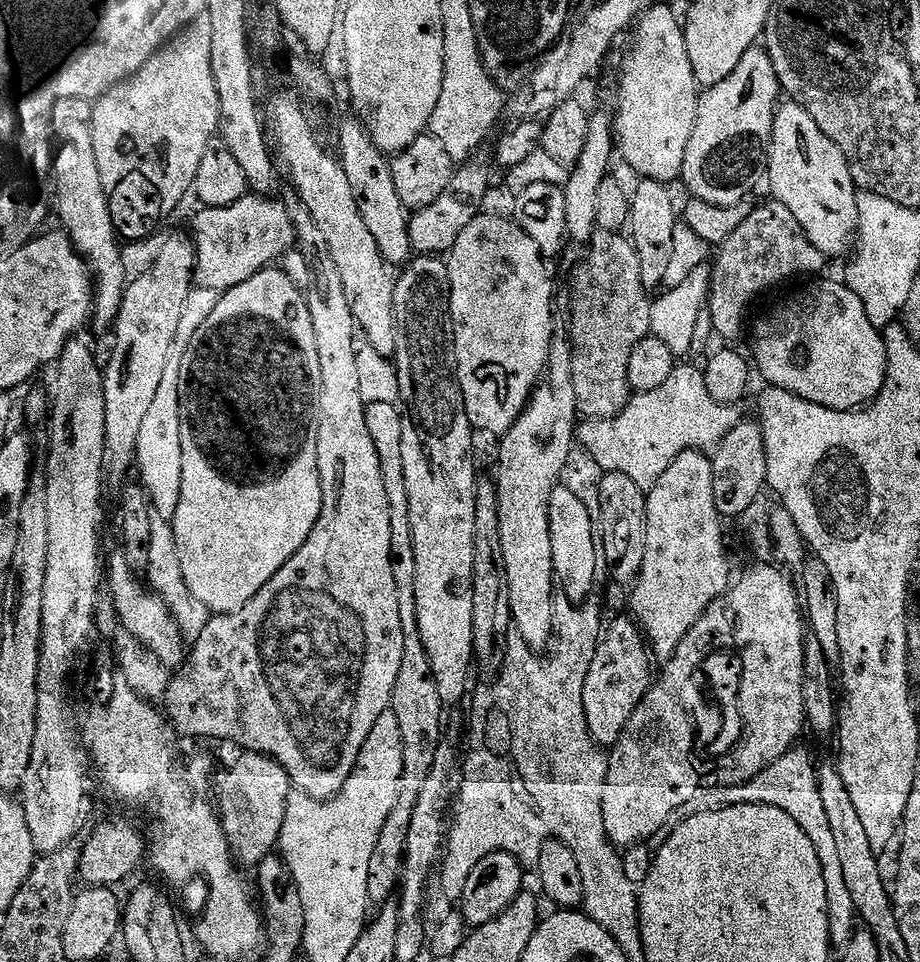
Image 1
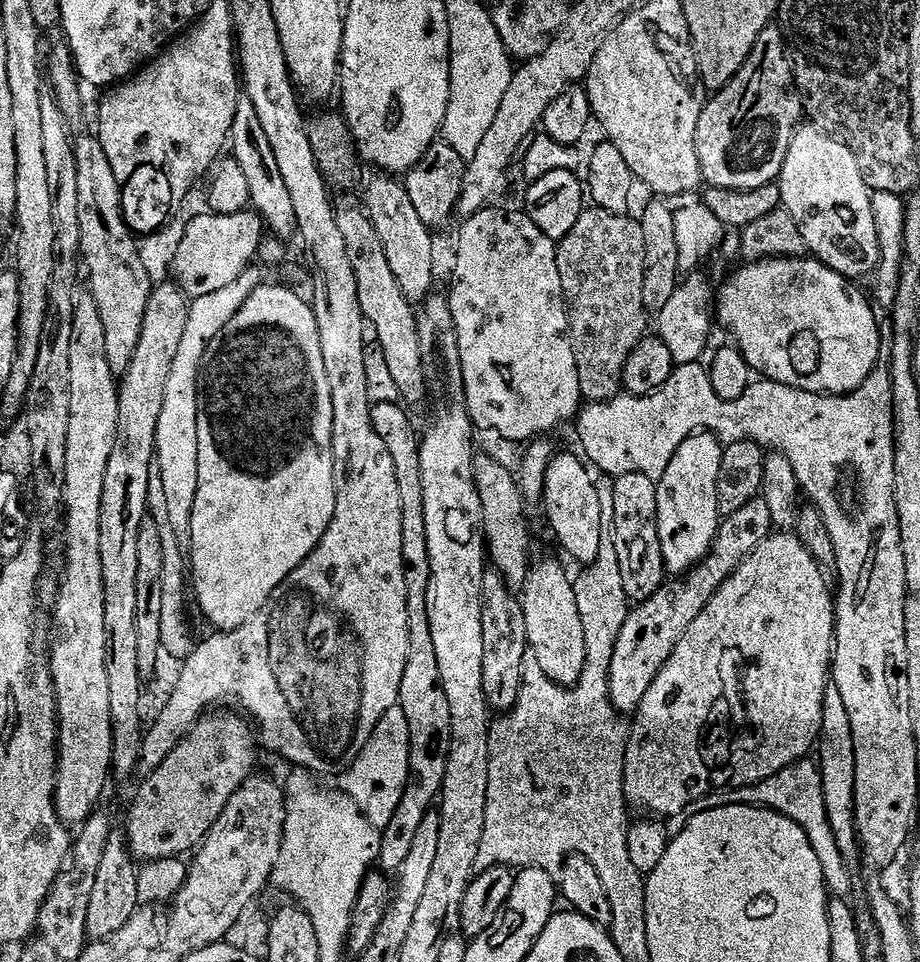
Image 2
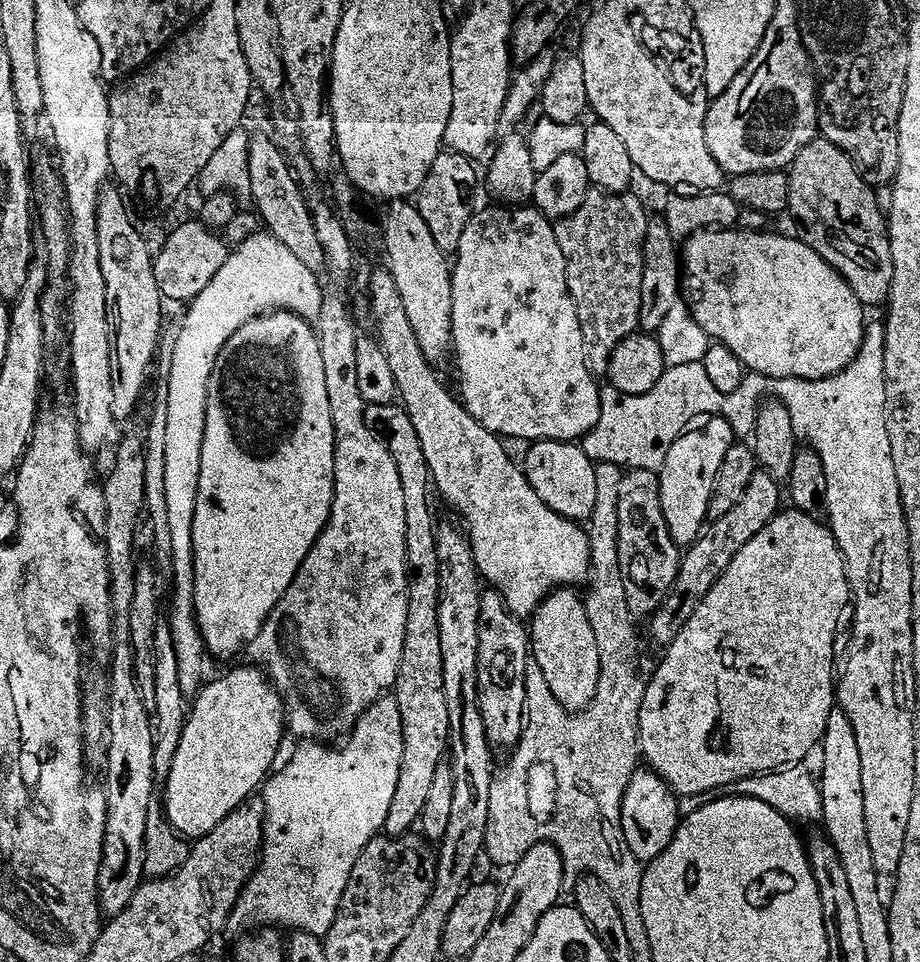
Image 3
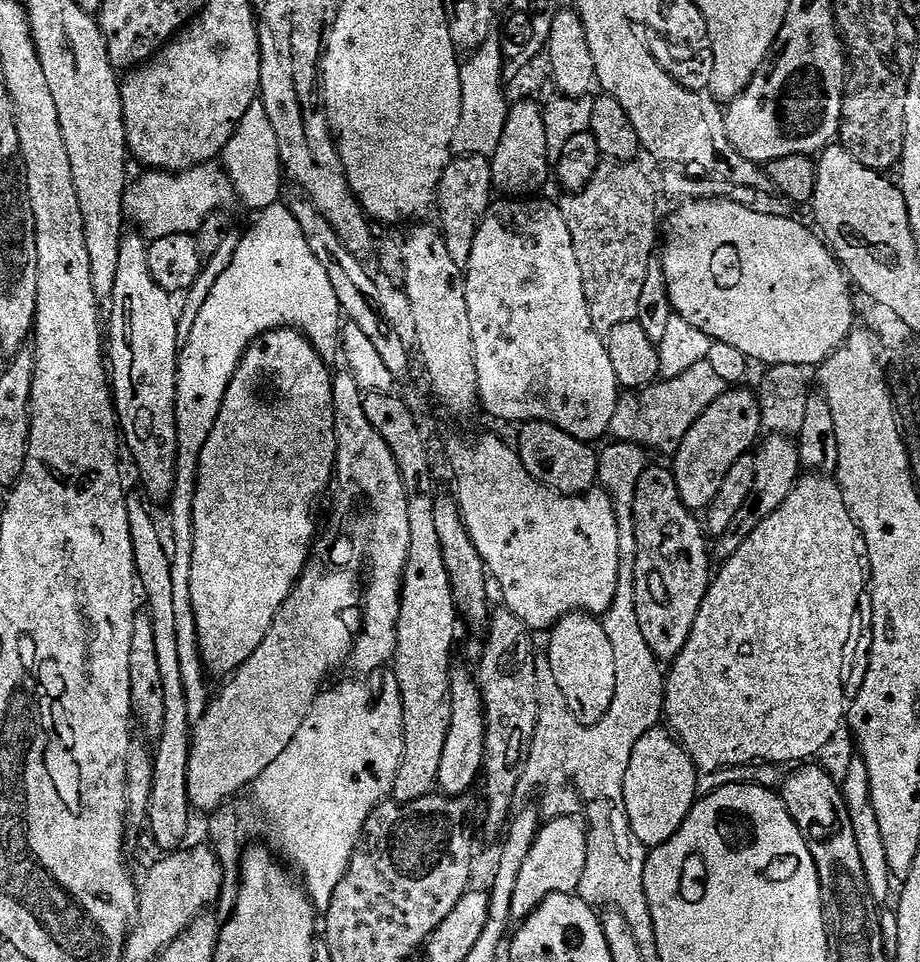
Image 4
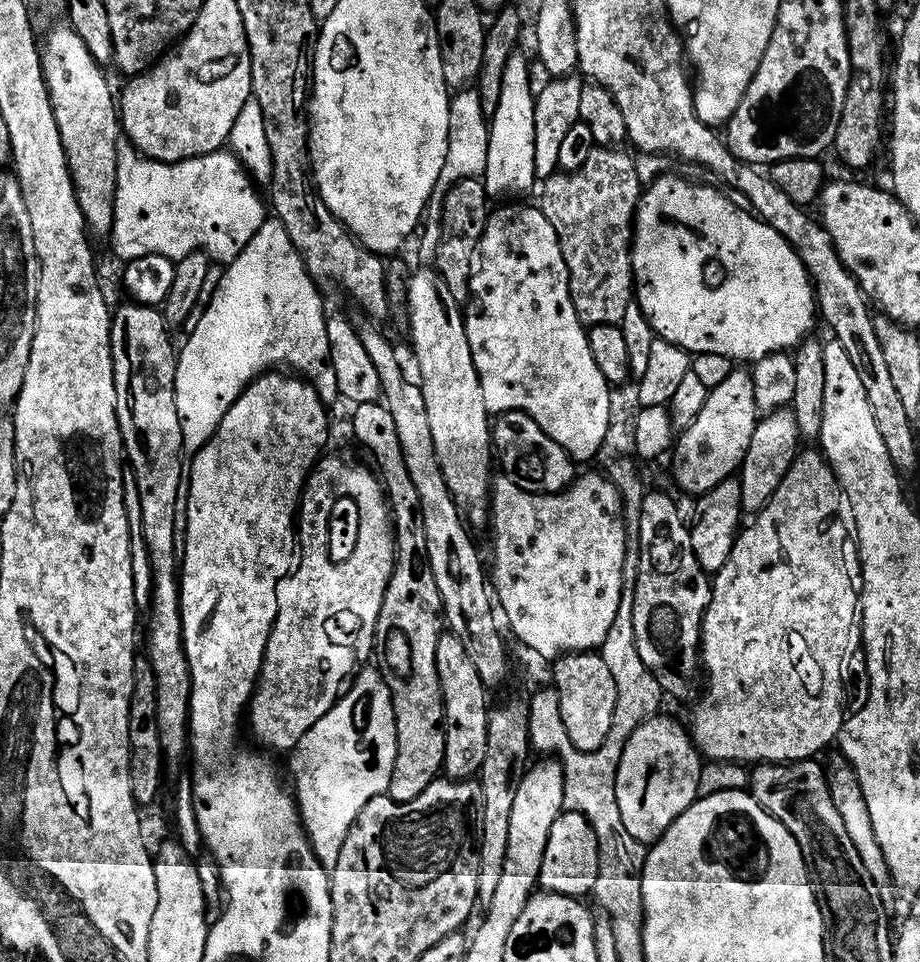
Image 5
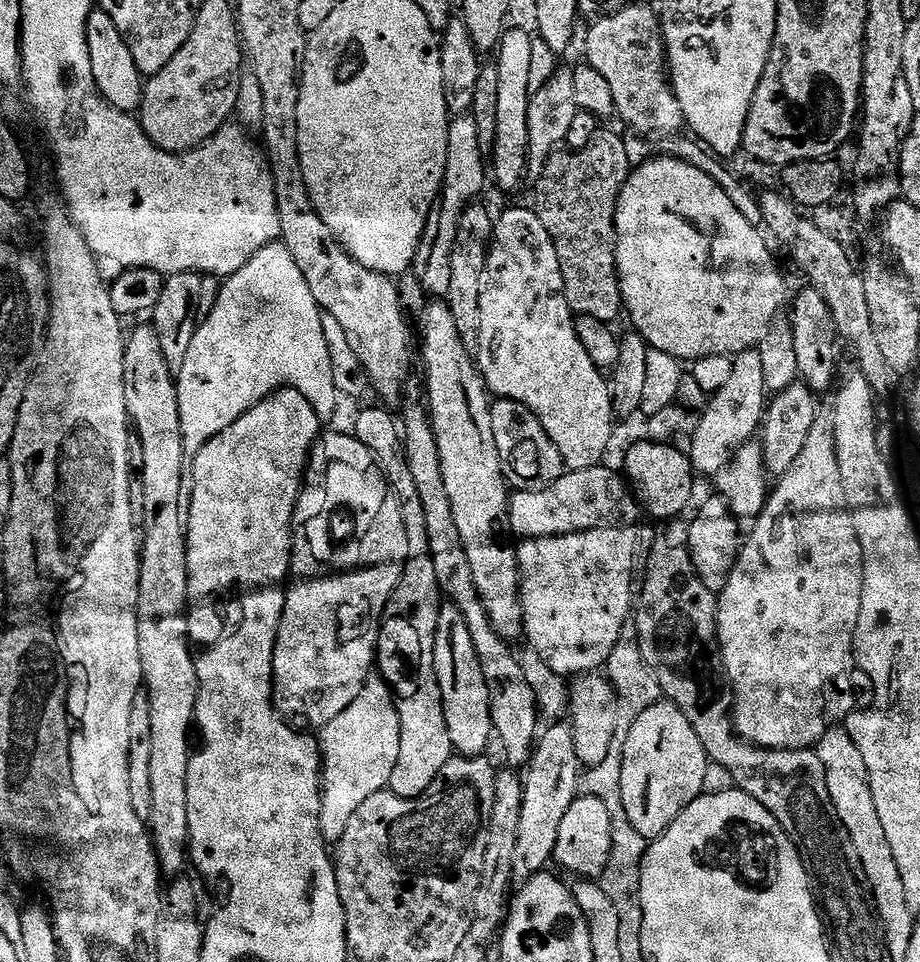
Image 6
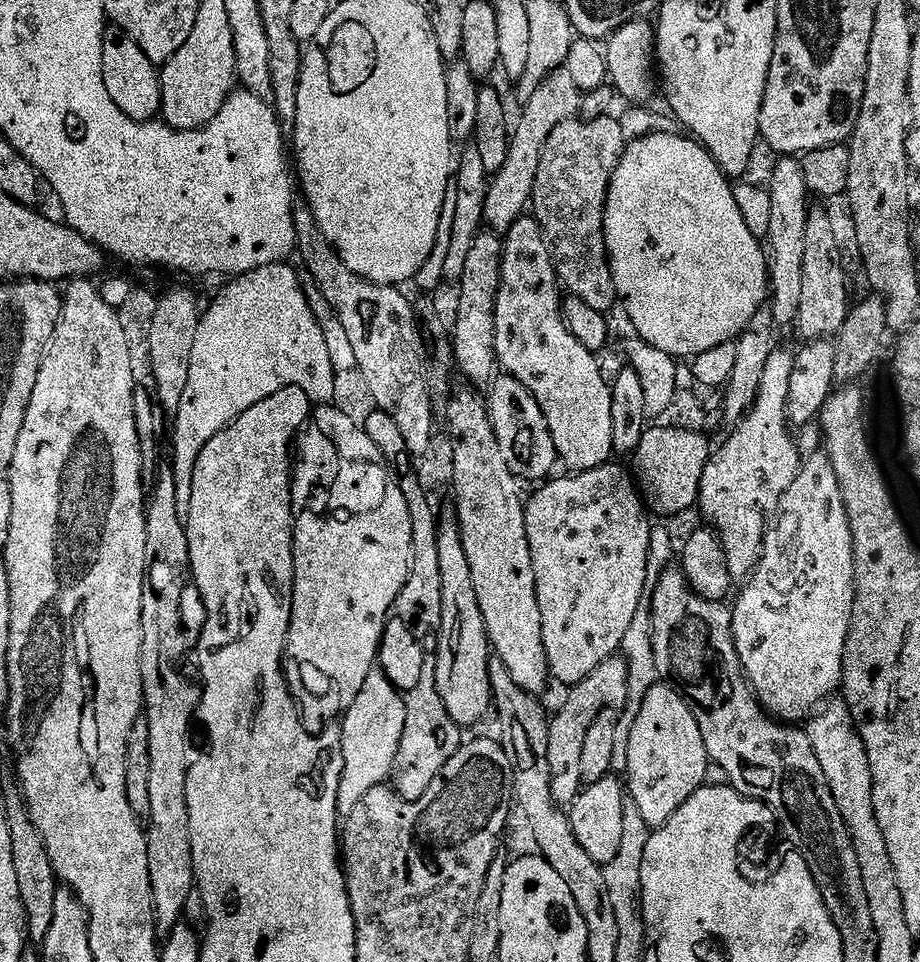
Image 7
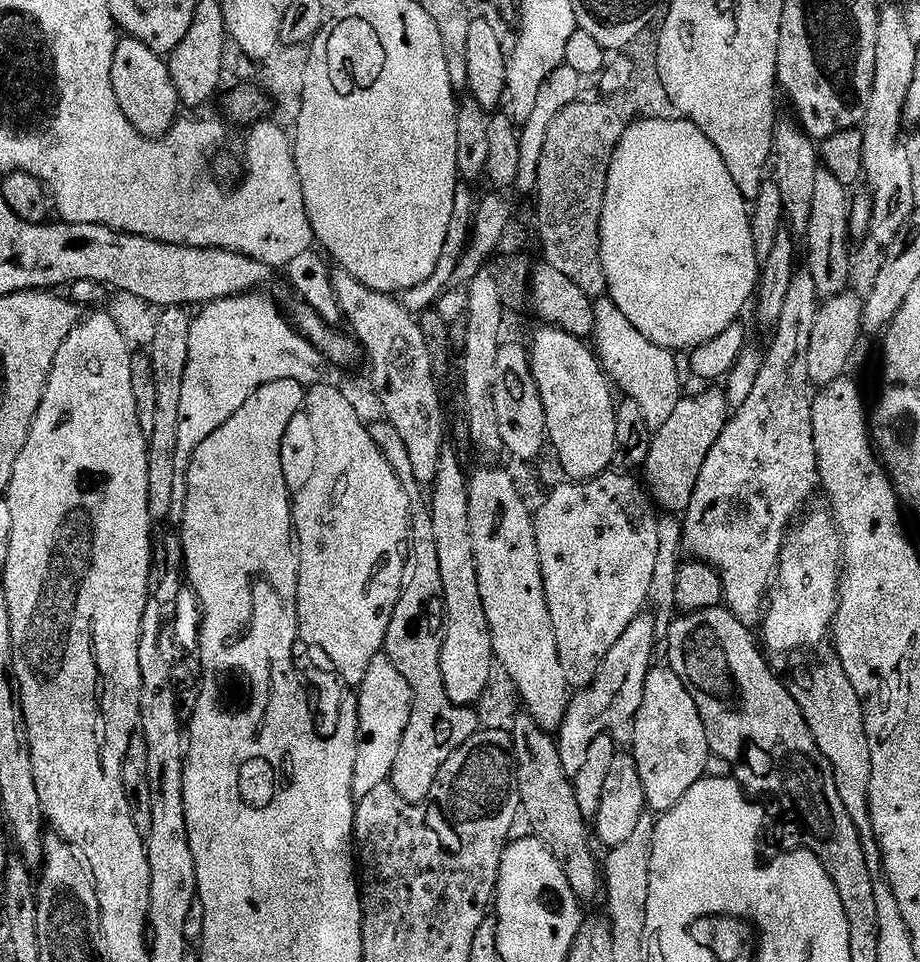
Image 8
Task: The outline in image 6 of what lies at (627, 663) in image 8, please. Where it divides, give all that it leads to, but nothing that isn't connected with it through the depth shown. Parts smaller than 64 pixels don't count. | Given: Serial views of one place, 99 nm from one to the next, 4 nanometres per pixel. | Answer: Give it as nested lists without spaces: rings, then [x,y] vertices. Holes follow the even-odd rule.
[[[552,722],[548,729],[539,733],[534,745],[532,759],[523,773],[524,801],[522,816],[518,822],[518,840],[514,845],[512,879],[523,882],[529,876],[537,876],[549,867],[552,851],[558,838],[558,826],[566,818],[566,810],[576,801],[582,788],[582,765],[574,750],[574,734],[564,722]]]

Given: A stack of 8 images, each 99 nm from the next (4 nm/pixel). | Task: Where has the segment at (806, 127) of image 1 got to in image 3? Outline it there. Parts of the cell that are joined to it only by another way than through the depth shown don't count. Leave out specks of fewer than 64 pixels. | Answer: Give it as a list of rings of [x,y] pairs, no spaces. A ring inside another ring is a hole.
[[[817,138],[807,144],[796,160],[790,165],[789,209],[790,216],[800,223],[802,239],[805,244],[818,253],[828,264],[836,269],[848,284],[859,294],[861,303],[866,306],[881,304],[889,299],[892,280],[891,238],[889,221],[886,212],[880,209],[876,201],[873,185],[868,184],[860,176],[860,169],[852,163],[852,159],[838,146],[829,140]]]

